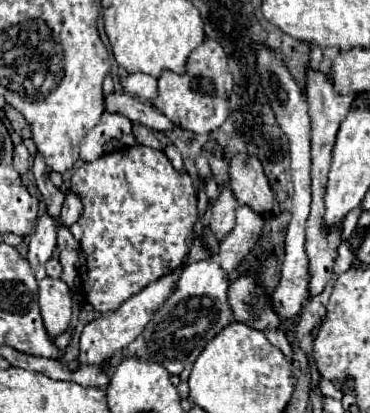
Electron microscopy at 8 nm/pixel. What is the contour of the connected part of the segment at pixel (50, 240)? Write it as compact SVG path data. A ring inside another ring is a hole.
M43 214L43 216L39 216L35 234L31 234L31 238L29 238L29 256L27 256L27 260L29 260L37 280L45 278L45 262L51 258L53 248L57 244L55 242L55 236L57 236L55 228L57 228L55 220L49 214Z

